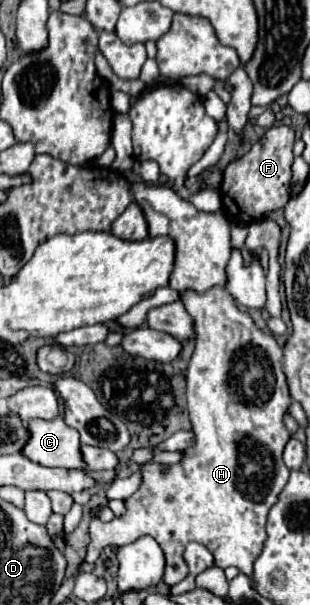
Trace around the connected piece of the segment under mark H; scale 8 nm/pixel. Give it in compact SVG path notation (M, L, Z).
M211 288L205 294L185 292L181 300L193 318L197 332L195 352L187 366L187 404L195 432L195 444L185 450L185 456L179 464L167 466L167 472L163 472L161 464L143 464L143 484L133 496L125 500L127 512L123 516L115 516L105 524L99 518L91 520L91 542L77 574L93 572L95 560L105 546L119 548L139 540L141 536L151 536L165 554L163 580L170 586L182 581L189 573L183 552L191 540L203 542L209 548L215 558L213 566L235 566L239 572L251 578L253 586L257 586L253 582L253 564L261 554L263 540L267 538L267 512L277 502L277 496L289 478L289 470L281 460L281 452L291 436L287 434L287 428L281 420L291 402L285 374L279 364L283 350L277 346L271 334L255 328L249 312L239 310L225 288Z

